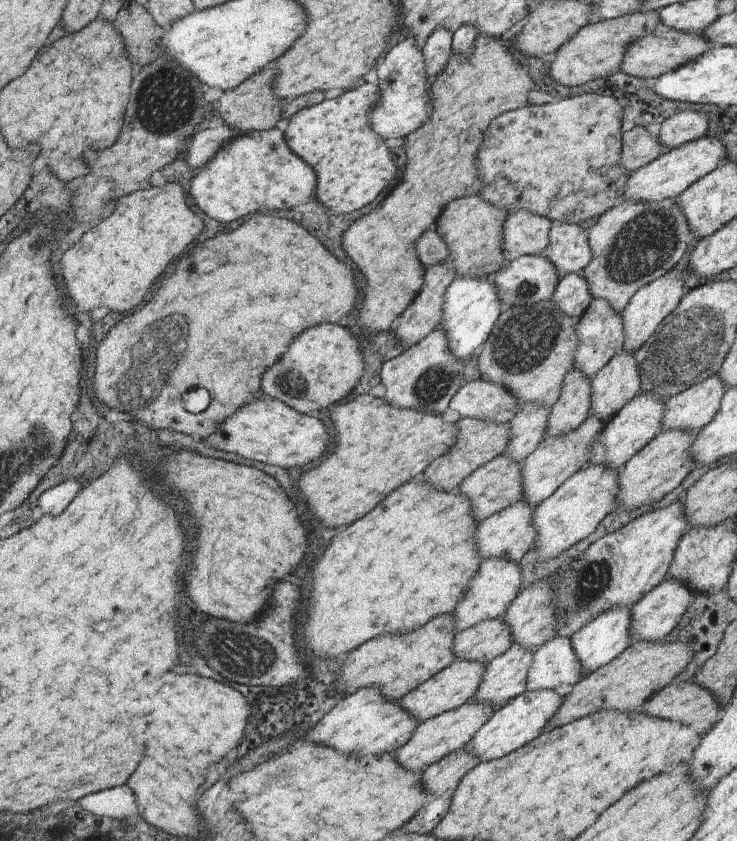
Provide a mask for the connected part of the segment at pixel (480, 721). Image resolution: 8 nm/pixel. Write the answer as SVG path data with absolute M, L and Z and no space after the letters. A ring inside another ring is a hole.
M468 701L462 707L422 721L415 730L415 735L412 735L412 738L403 747L400 747L394 756L404 768L412 772L423 771L447 754L466 747L480 728L492 718L496 710L498 710L497 704L493 707L480 701Z

